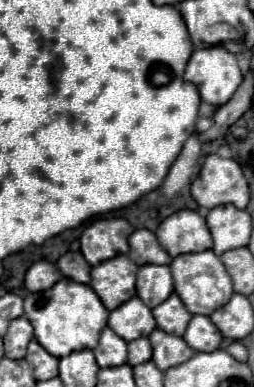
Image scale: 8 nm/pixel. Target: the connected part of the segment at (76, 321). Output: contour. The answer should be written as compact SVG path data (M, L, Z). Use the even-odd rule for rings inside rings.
M61 279L49 291L31 293L25 297L25 317L33 323L35 339L55 357L65 357L73 351L95 349L101 331L107 325L109 311L97 299L97 293L83 283Z

